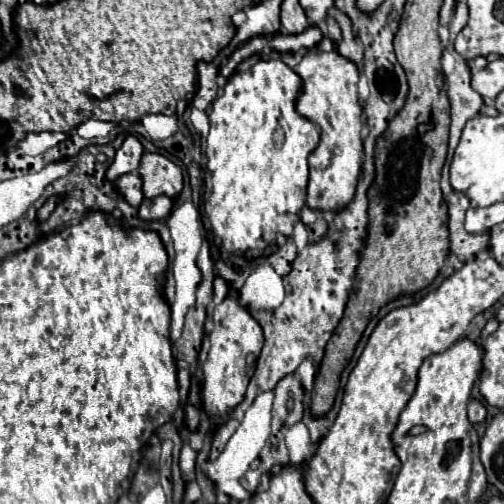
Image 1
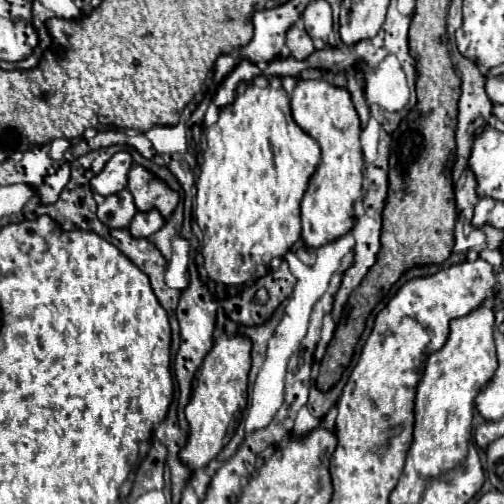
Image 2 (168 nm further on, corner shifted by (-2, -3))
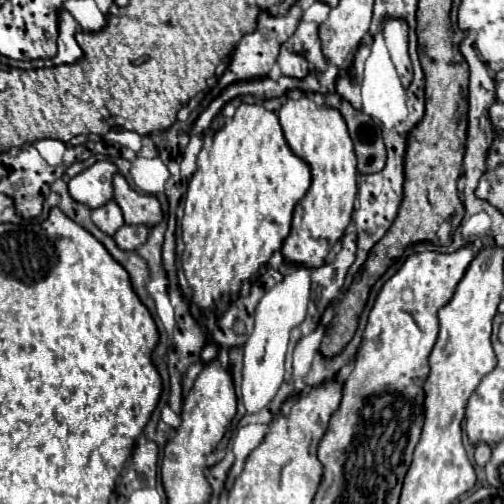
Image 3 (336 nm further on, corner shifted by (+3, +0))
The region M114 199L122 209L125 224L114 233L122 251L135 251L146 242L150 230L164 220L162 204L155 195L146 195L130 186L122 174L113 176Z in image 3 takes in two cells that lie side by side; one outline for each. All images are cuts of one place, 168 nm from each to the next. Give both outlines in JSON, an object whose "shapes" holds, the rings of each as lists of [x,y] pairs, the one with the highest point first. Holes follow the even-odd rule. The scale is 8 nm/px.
{"shapes":[[[[122,174],[113,176],[114,199],[122,209],[125,224],[145,224],[152,229],[164,220],[162,204],[155,195],[146,195],[130,186]]],[[[124,224],[114,233],[115,244],[122,251],[135,251],[146,242],[150,230],[145,224]]]]}

